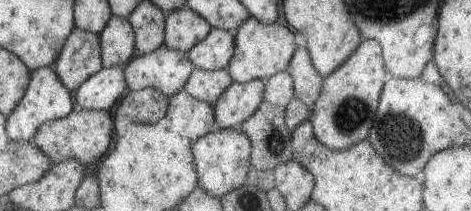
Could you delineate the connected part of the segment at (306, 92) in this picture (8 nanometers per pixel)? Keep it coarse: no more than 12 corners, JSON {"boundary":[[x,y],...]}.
{"boundary":[[294,34],[296,51],[286,72],[294,97],[311,108],[322,77],[309,59],[304,37]]}

